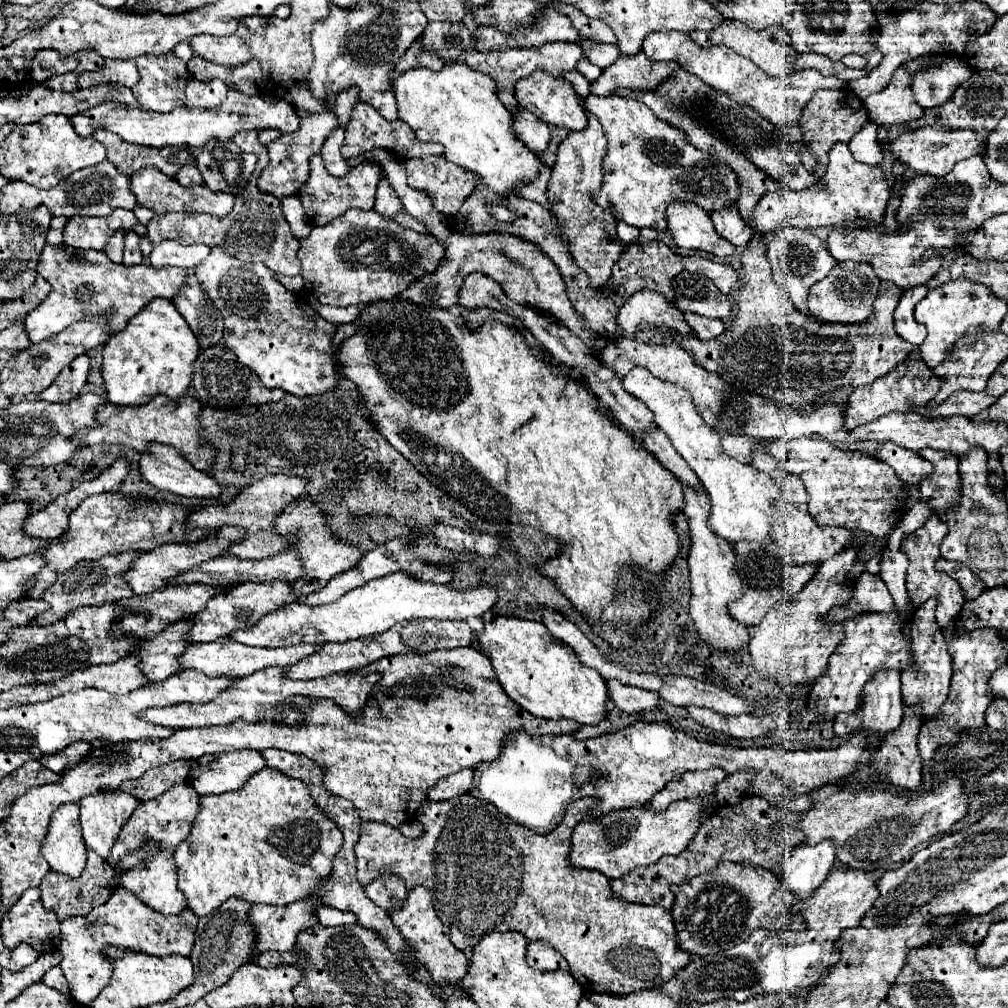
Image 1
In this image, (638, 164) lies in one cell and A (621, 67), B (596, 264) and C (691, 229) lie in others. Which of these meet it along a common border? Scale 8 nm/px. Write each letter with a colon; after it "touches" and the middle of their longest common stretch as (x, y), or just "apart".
A: touches (604, 96)
B: touches (601, 166)
C: touches (683, 200)

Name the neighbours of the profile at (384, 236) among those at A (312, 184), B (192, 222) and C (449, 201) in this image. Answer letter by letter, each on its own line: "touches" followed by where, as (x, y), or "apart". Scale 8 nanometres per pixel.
A: touches (343, 213)
B: touches (297, 256)
C: apart

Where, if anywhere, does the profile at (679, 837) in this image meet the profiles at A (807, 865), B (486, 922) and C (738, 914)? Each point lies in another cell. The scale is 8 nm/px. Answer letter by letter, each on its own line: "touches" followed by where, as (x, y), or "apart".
A: apart
B: touches (580, 867)
C: apart

